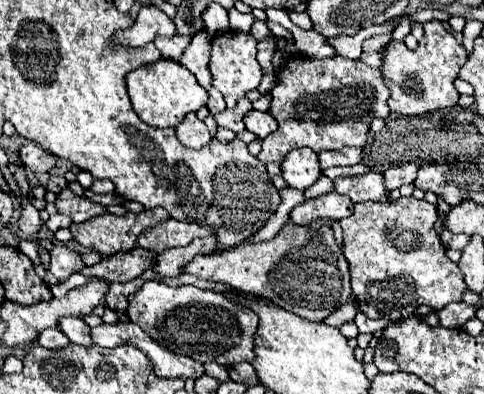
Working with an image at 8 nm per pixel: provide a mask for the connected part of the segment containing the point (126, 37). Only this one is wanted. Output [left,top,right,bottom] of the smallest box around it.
[114,4,176,48]

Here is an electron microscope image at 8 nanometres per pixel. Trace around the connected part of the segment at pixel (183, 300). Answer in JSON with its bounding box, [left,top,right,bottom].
[126,280,258,368]

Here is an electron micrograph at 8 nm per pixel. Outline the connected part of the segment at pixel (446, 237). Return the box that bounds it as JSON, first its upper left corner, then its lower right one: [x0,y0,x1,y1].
[440,212,468,250]

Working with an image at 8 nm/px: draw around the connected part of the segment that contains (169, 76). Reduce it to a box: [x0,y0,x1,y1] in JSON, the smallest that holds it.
[126,58,208,128]

